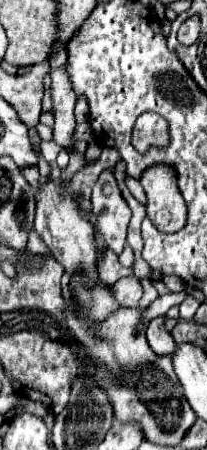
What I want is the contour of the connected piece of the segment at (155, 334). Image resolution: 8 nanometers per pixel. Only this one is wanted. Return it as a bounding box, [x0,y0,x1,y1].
[146,318,176,356]

